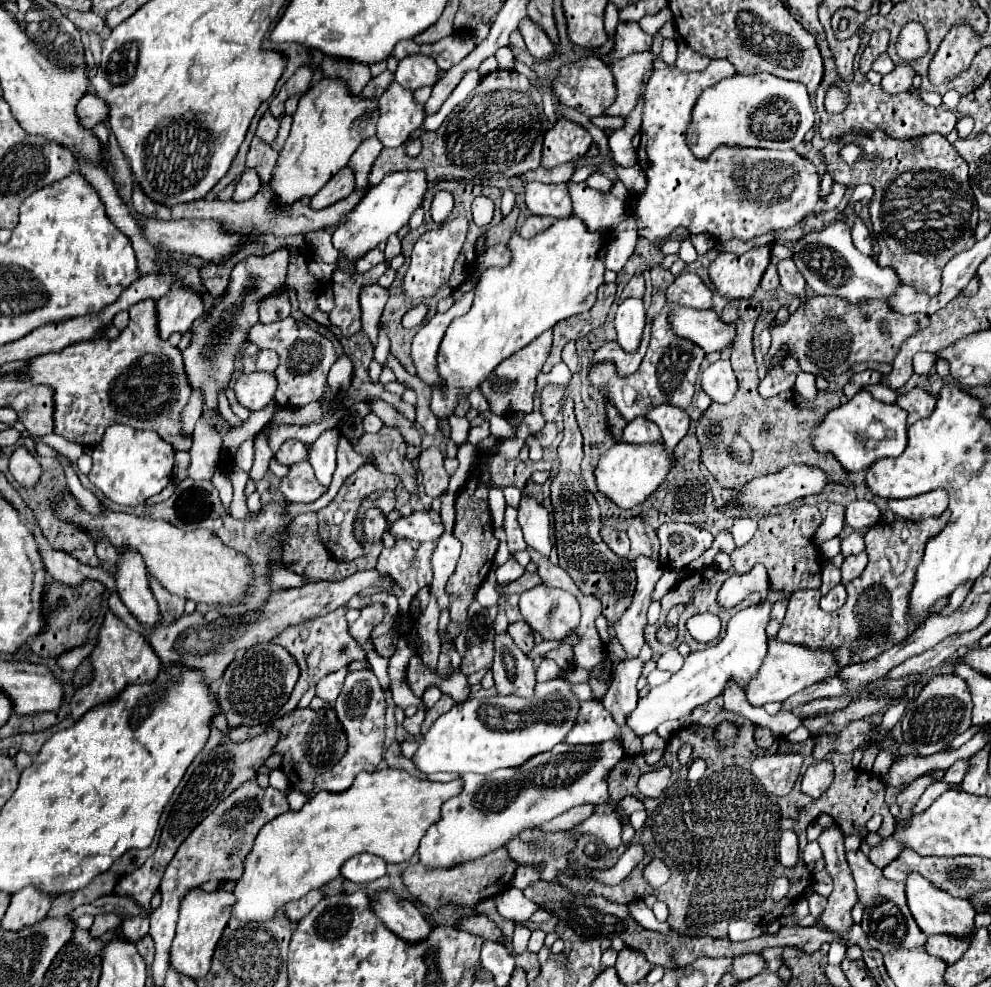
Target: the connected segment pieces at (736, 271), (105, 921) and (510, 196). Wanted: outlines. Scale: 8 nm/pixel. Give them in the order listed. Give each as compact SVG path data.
M770 246L752 248L742 256L724 252L712 260L708 266L708 276L724 300L744 300L754 296L768 262Z
M100 914L100 916L96 916L94 918L94 924L92 924L92 928L90 928L90 934L94 936L94 938L100 938L104 932L108 932L108 930L116 930L118 926L120 926L120 918L118 918L118 914Z
M507 188L503 191L502 200L501 200L501 212L502 216L506 218L511 212L515 204L515 194L511 191L510 188Z

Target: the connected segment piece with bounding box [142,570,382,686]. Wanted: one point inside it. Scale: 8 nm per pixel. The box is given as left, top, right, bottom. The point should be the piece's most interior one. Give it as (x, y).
(194, 642)

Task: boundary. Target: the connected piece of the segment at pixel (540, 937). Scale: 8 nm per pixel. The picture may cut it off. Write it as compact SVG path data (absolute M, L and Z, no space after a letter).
M538 929L532 932L531 937L528 942L528 950L533 953L538 953L544 944L546 934Z

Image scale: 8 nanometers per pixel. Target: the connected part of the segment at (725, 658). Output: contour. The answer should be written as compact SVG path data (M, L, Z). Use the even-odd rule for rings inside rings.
M760 600L758 604L740 610L728 622L726 636L718 644L690 652L684 660L684 666L676 674L672 674L668 682L652 688L644 698L638 700L636 710L626 716L626 726L632 728L638 738L644 738L646 734L654 732L662 722L682 720L690 716L696 706L720 696L730 678L744 686L758 672L766 658L766 624L770 622L770 610L772 604L768 600Z

